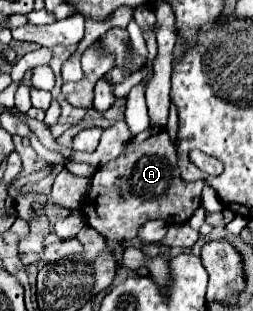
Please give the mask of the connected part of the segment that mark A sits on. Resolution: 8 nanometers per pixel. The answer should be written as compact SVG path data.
M150 126L148 130L140 132L136 140L130 140L122 154L104 166L100 166L92 176L92 194L96 196L92 200L92 210L84 210L80 206L80 212L90 228L106 236L108 240L132 240L138 234L138 228L148 220L164 220L166 224L184 224L192 216L192 212L200 206L200 192L204 188L204 182L192 182L186 184L180 180L180 170L176 166L176 150L168 136L166 128Z

